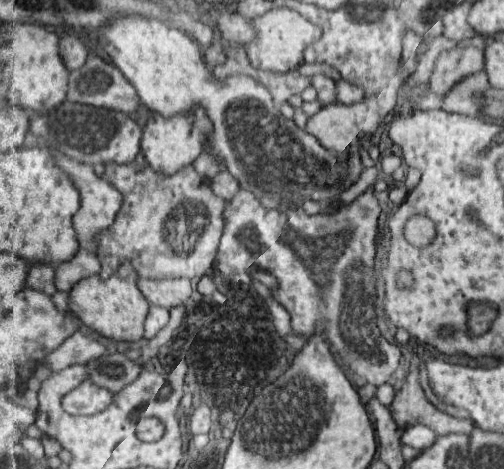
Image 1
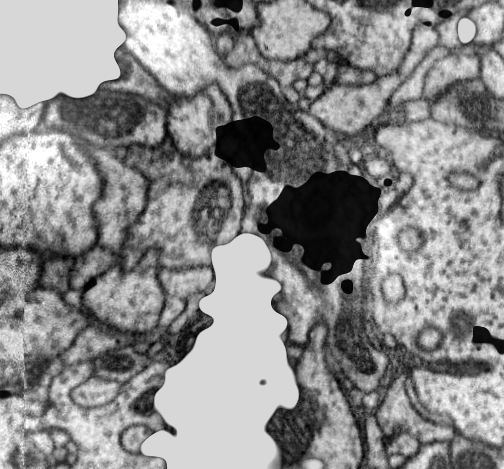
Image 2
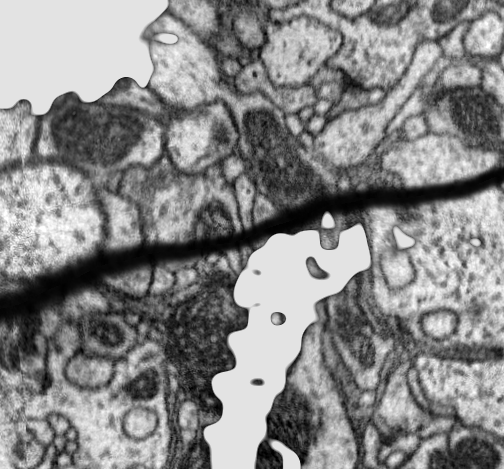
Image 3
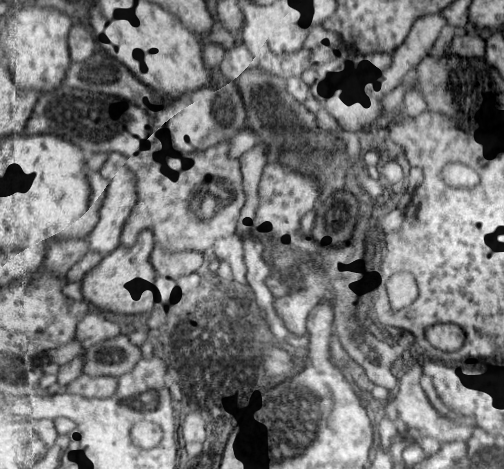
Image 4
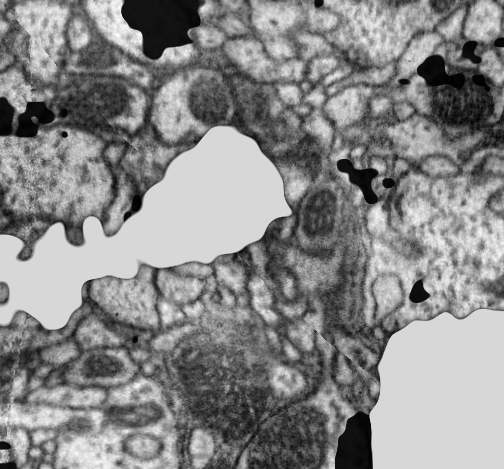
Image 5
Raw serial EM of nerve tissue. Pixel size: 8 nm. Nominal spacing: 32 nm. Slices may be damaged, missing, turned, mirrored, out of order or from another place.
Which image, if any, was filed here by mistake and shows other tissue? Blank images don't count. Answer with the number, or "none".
none

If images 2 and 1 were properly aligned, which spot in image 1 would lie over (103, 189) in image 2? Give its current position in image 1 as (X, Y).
(82, 202)

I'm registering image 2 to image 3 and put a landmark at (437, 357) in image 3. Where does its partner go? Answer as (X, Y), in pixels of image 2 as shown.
(430, 370)

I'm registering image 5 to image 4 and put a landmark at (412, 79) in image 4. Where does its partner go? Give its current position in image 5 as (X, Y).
(405, 89)

